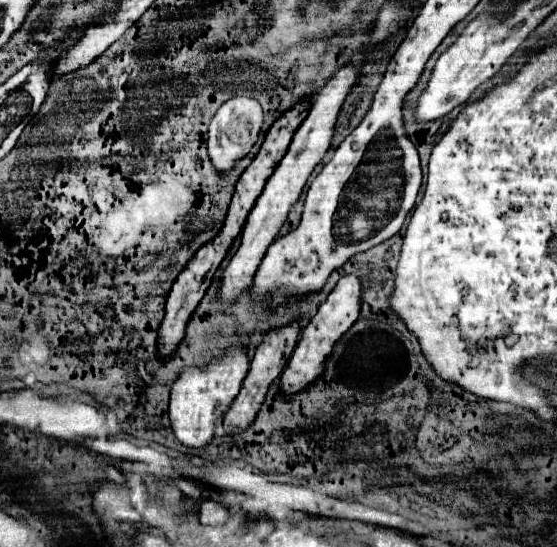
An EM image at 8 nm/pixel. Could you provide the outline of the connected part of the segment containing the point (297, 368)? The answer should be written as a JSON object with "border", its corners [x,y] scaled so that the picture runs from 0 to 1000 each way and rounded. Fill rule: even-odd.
{"border":[[[623,501],[601,519],[587,548],[573,559],[569,574],[540,607],[540,618],[526,640],[526,651],[504,684],[504,717],[530,720],[544,713],[551,702],[558,702],[573,687],[573,676],[580,676],[580,654],[594,647],[594,633],[623,607],[630,592],[645,585],[645,578],[648,578],[648,508]]]}

